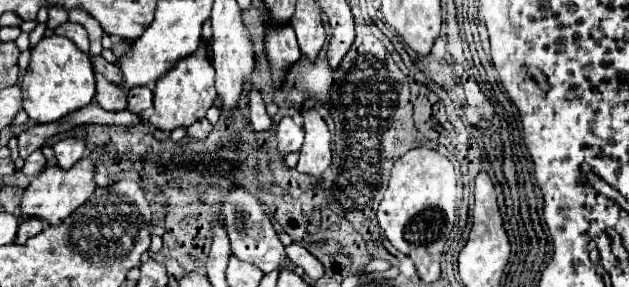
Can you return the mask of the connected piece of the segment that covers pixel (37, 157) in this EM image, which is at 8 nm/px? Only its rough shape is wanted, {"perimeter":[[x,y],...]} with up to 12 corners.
{"perimeter":[[35,150],[23,166],[23,174],[37,176],[45,168],[45,156]]}

